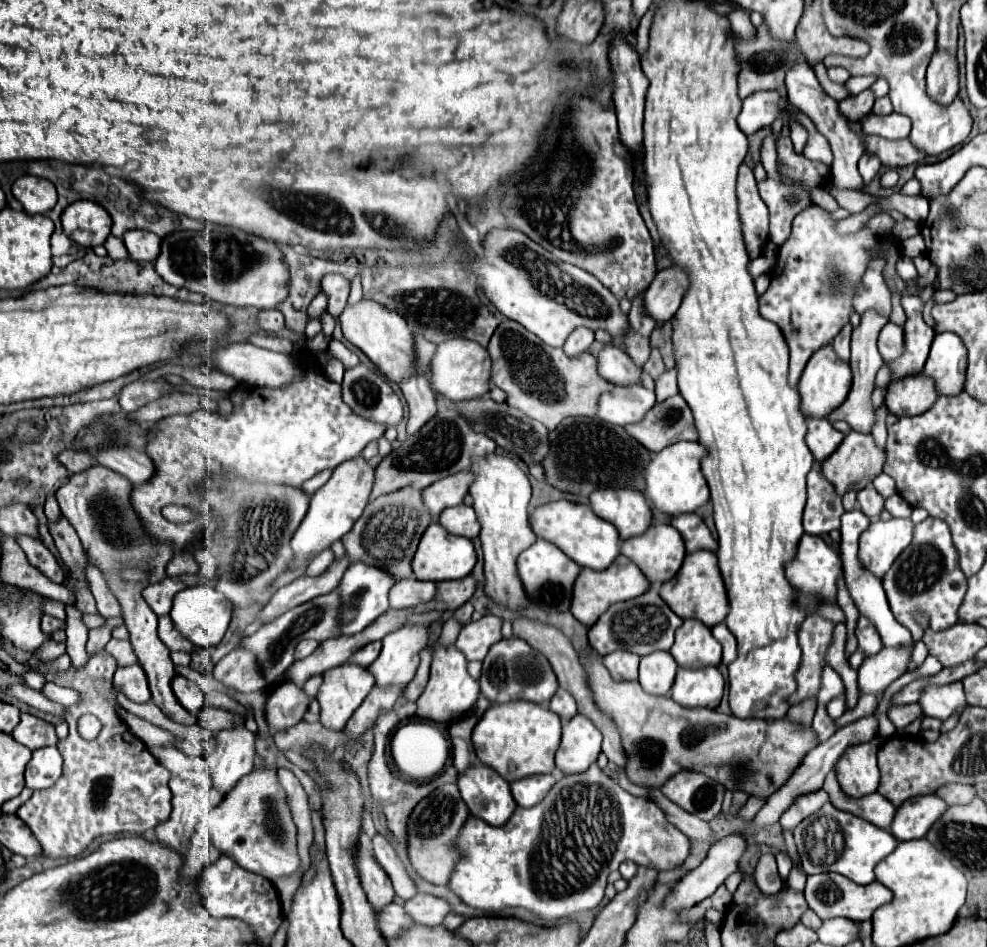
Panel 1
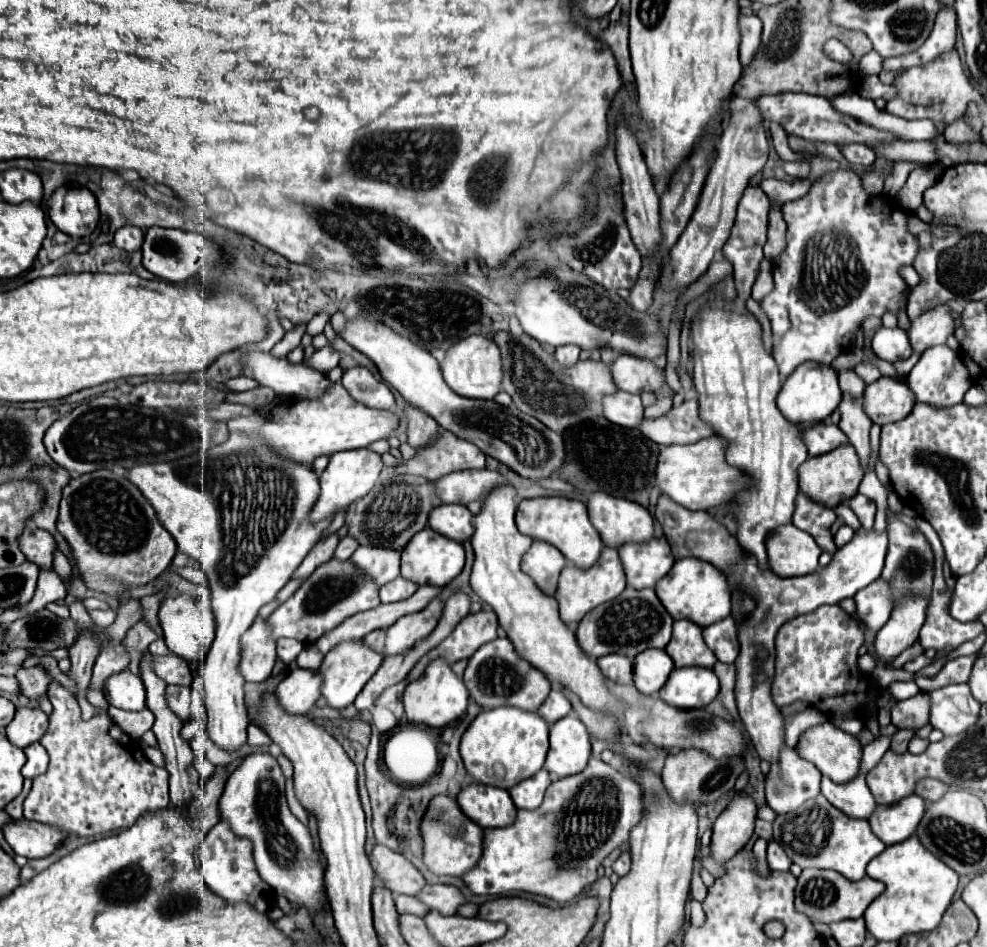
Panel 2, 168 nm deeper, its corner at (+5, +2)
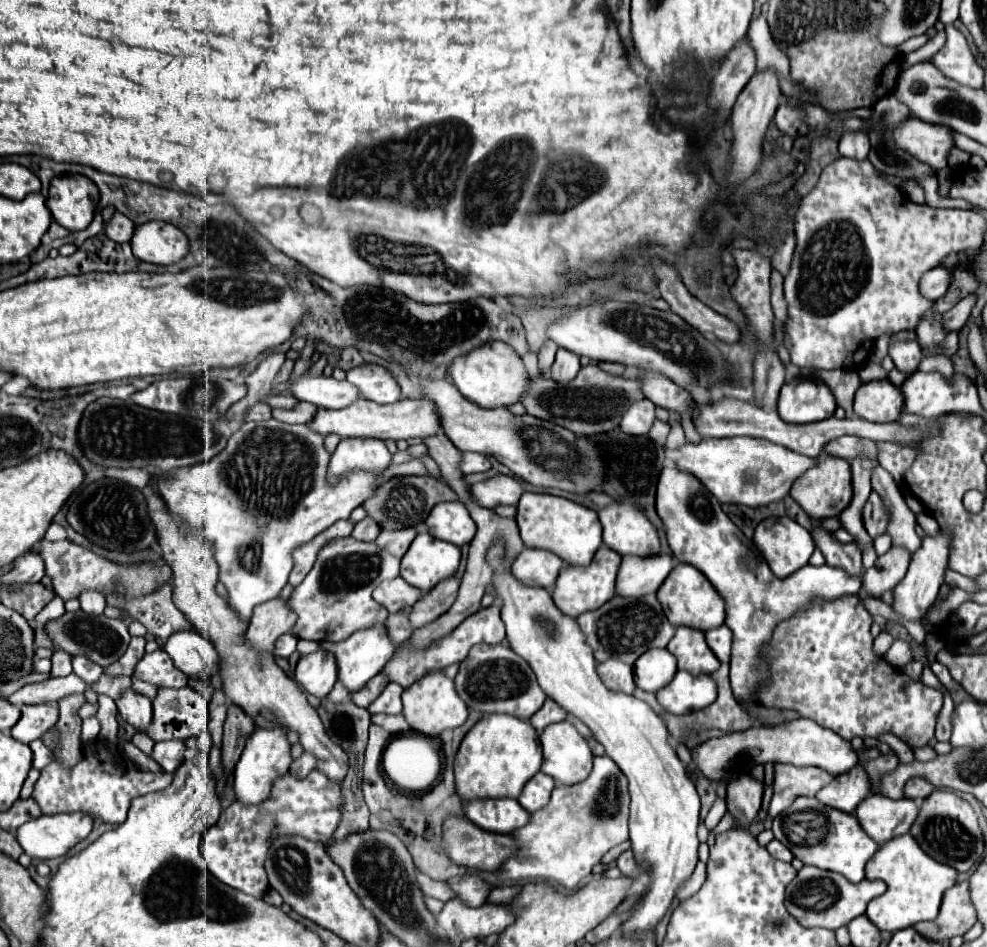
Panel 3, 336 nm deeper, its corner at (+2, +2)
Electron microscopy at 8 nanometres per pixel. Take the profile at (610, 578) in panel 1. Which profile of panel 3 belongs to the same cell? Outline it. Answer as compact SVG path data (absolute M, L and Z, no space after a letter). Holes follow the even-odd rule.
M601 545L599 551L595 553L595 559L591 561L591 565L587 565L587 567L573 567L573 565L563 567L559 577L557 577L555 591L553 591L553 601L555 601L557 609L561 609L569 617L579 617L585 611L599 609L605 601L609 601L615 595L615 577L617 577L619 563L621 563L621 555L615 553L613 549Z

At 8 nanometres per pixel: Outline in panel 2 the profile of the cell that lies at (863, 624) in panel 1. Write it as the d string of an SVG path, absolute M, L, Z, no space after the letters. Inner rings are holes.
M882 579L858 591L854 595L854 601L856 601L856 617L870 631L878 633L882 625L886 625L886 621L890 619L890 613L892 613L890 591Z

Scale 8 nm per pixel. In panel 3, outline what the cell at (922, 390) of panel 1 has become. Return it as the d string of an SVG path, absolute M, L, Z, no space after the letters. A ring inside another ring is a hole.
M889 379L861 383L853 407L861 419L871 423L891 423L903 411L903 393Z

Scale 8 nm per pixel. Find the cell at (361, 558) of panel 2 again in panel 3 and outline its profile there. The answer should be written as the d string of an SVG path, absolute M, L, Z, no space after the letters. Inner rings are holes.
M417 527L413 529L387 529L381 531L381 535L375 539L377 545L387 549L395 557L403 557L411 545L411 541L417 537Z

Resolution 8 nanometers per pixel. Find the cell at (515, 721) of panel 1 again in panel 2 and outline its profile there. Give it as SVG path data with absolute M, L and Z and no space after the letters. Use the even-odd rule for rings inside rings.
M518 707L484 709L464 731L460 755L474 781L510 789L542 769L548 753L548 723L534 711Z

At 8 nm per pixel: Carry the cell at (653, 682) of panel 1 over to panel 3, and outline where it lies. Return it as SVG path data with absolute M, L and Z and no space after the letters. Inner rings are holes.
M649 649L649 653L643 653L635 661L633 673L637 687L655 693L671 683L673 675L677 673L675 657L667 649Z

